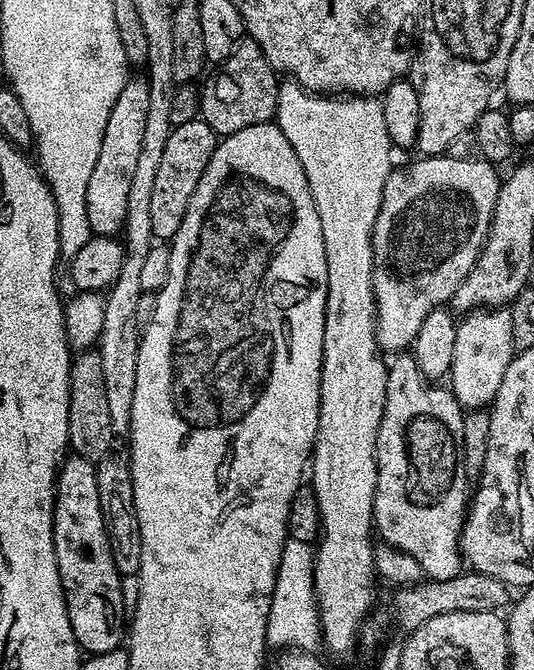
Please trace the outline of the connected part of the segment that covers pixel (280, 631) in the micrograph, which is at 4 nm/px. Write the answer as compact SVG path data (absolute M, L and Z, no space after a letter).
M292 537L285 541L275 578L274 594L271 596L270 616L267 619L269 647L276 650L296 648L304 651L317 651L321 647L323 636L316 591L313 586L314 564L315 551L311 544Z

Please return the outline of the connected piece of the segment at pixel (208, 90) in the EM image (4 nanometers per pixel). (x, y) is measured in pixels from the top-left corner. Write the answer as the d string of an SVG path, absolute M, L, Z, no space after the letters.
M250 38L241 40L234 54L230 54L230 58L226 58L223 64L213 72L216 73L208 81L207 79L203 81L204 88L202 86L199 89L199 119L207 122L216 131L217 137L223 138L230 134L238 134L238 130L246 130L246 126L267 124L275 117L281 81L278 79L276 69L270 66L266 54L262 54L258 42Z

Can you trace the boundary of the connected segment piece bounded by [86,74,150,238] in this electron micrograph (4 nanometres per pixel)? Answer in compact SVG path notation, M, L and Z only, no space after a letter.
M129 75L128 80L122 86L122 94L118 94L118 102L114 102L114 110L110 110L110 119L106 122L106 134L102 134L102 150L98 150L98 163L94 165L94 170L90 173L90 183L86 186L86 218L90 218L90 226L93 233L98 236L119 237L124 230L126 222L126 212L129 203L130 185L133 183L134 170L137 169L137 161L141 153L142 137L145 135L146 114L149 113L150 86L143 75Z

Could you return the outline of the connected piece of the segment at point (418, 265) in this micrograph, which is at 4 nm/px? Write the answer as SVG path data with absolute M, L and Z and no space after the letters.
M445 154L442 156L426 156L423 158L416 158L413 164L408 164L405 168L400 166L393 167L392 173L386 178L386 186L382 190L382 206L378 210L378 218L374 222L374 230L372 231L372 249L374 250L374 298L376 299L376 340L379 342L381 349L388 354L400 354L405 350L411 349L415 342L415 336L418 330L421 329L422 322L425 321L426 316L434 311L435 308L443 308L451 301L454 290L458 290L458 286L462 286L462 282L466 278L466 274L470 274L470 270L476 265L476 260L479 258L481 252L484 251L484 241L488 238L488 231L492 225L492 215L494 215L494 202L498 202L498 190L500 189L502 180L498 175L496 177L497 169L493 167L489 161L483 158L475 158L476 160L459 160L458 157L452 156L453 154Z

